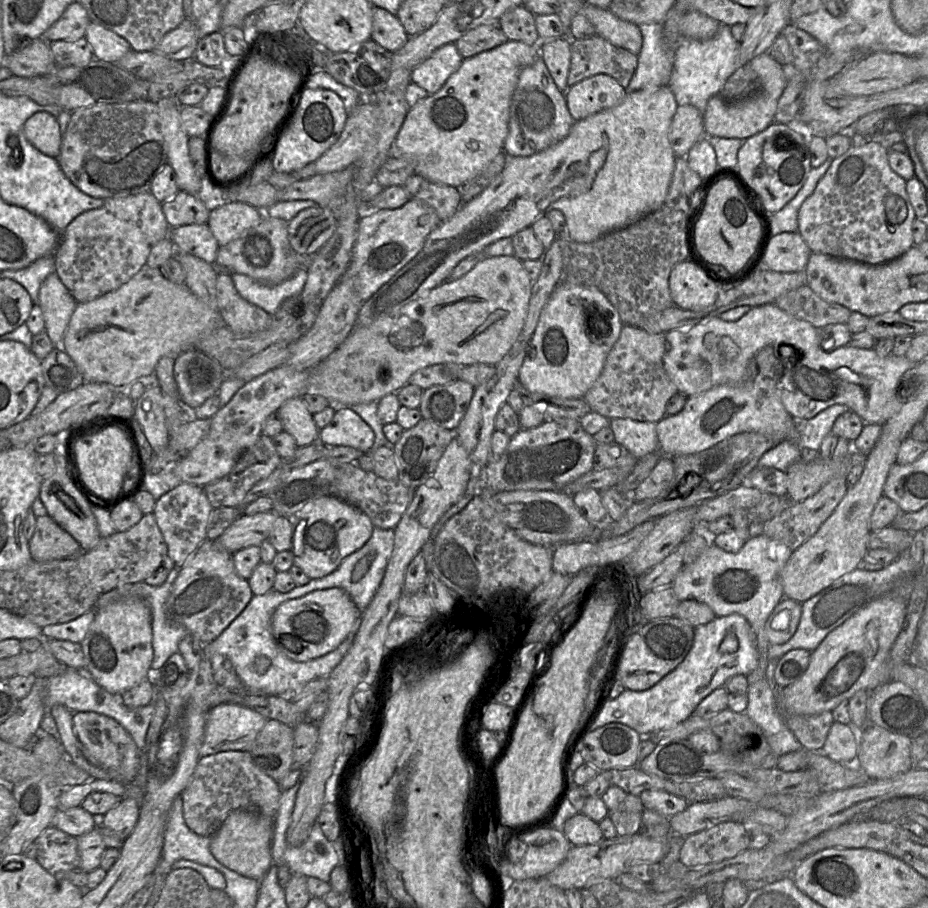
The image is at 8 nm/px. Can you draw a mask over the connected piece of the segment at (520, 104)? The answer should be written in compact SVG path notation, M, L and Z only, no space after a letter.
M538 53L535 62L519 74L511 99L509 128L503 152L507 156L531 156L543 151L564 139L574 122L567 108L564 93L555 85Z

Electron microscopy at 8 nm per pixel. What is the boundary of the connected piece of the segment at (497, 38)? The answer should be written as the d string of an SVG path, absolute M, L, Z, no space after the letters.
M495 20L468 31L455 42L455 45L462 58L466 59L491 50L508 40L499 20Z

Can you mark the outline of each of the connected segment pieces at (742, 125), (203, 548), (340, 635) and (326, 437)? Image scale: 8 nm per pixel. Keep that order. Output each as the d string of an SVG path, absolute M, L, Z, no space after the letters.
M768 53L755 57L748 65L759 78L759 89L740 99L724 99L720 94L711 97L704 113L705 136L744 141L762 132L775 121L777 104L787 85L783 66Z
M205 539L189 556L185 563L176 570L165 604L167 620L174 626L180 626L197 638L202 644L215 640L244 610L253 594L247 580L240 578L233 566L232 554L218 540Z
M334 587L315 590L280 604L272 617L271 633L284 655L295 661L307 661L335 649L356 621L357 608L353 600L346 591Z
M335 406L331 420L318 431L318 442L328 446L349 446L363 453L375 446L371 428L347 406Z

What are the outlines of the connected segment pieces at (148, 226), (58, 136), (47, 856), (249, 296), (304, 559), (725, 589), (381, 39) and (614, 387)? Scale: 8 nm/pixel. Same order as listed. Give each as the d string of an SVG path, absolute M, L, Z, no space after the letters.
M151 192L104 199L101 207L81 213L59 234L54 272L77 303L91 301L128 282L146 264L151 248L168 237L169 230L162 205Z
M38 111L23 125L26 139L43 154L57 158L60 153L62 134L55 116Z
M52 824L36 838L34 843L36 861L49 873L59 875L79 866L77 837L63 832Z
M307 269L297 270L290 278L277 285L268 285L236 272L229 274L240 296L269 315L275 314L284 300L299 295L307 279Z
M334 496L316 498L289 518L292 525L289 549L292 563L310 579L322 578L333 572L345 557L365 545L374 529L363 511Z
M759 534L748 538L738 552L727 552L714 544L710 545L692 564L683 565L672 582L672 588L679 601L694 599L707 604L716 616L738 613L744 616L755 629L759 653L766 653L769 642L765 636L765 623L778 602L784 598L780 572L792 554L792 550L781 541Z
M374 6L371 39L393 53L407 43L409 36L396 15Z
M624 325L600 376L583 397L591 411L608 418L659 421L666 415L666 402L678 393L663 366L666 351L664 334L651 334L638 327Z

